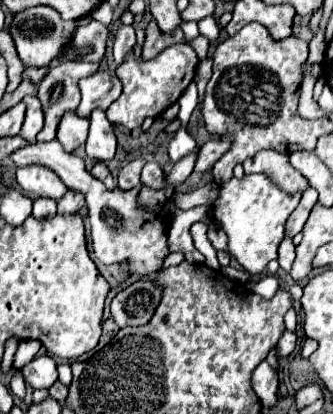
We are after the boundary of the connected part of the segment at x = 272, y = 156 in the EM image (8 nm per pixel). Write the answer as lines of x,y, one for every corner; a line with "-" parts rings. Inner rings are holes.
262,149
252,155
248,161
244,161
244,171
248,175
268,173
268,177
272,177
274,183
286,193
302,193
308,187
304,177
300,177
300,173
296,173
296,169
290,165
288,155
276,153
274,149

